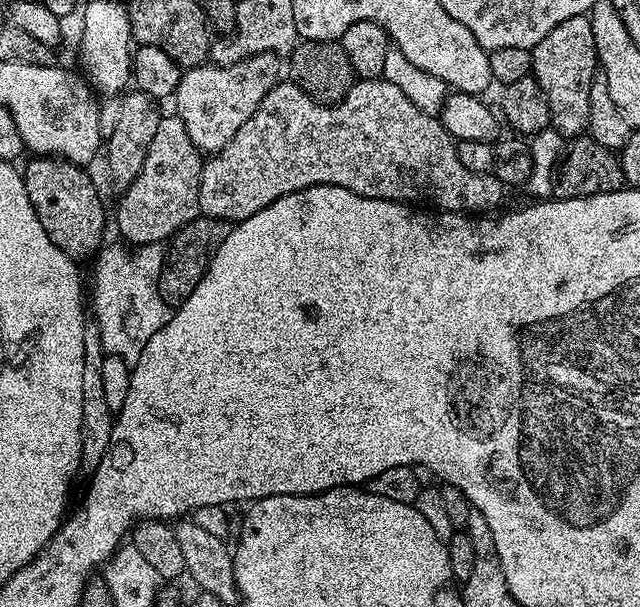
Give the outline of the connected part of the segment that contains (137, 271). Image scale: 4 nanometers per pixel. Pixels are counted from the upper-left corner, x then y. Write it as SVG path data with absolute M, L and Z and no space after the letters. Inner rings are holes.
M159 242L139 246L134 250L128 245L120 245L106 245L96 255L91 312L97 316L95 323L99 328L105 353L119 356L123 361L132 364L139 360L143 348L147 348L147 340L151 340L151 336L155 336L159 328L166 326L171 317L171 307L157 287L161 270L165 266L167 250Z

